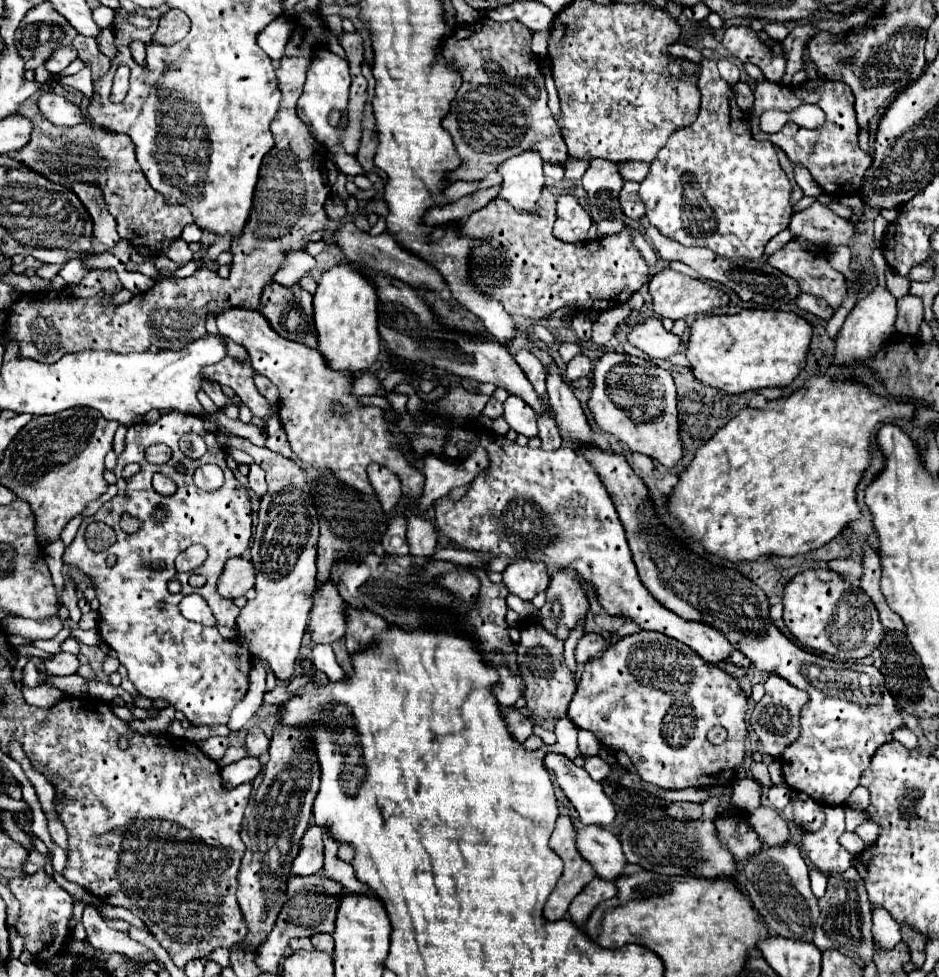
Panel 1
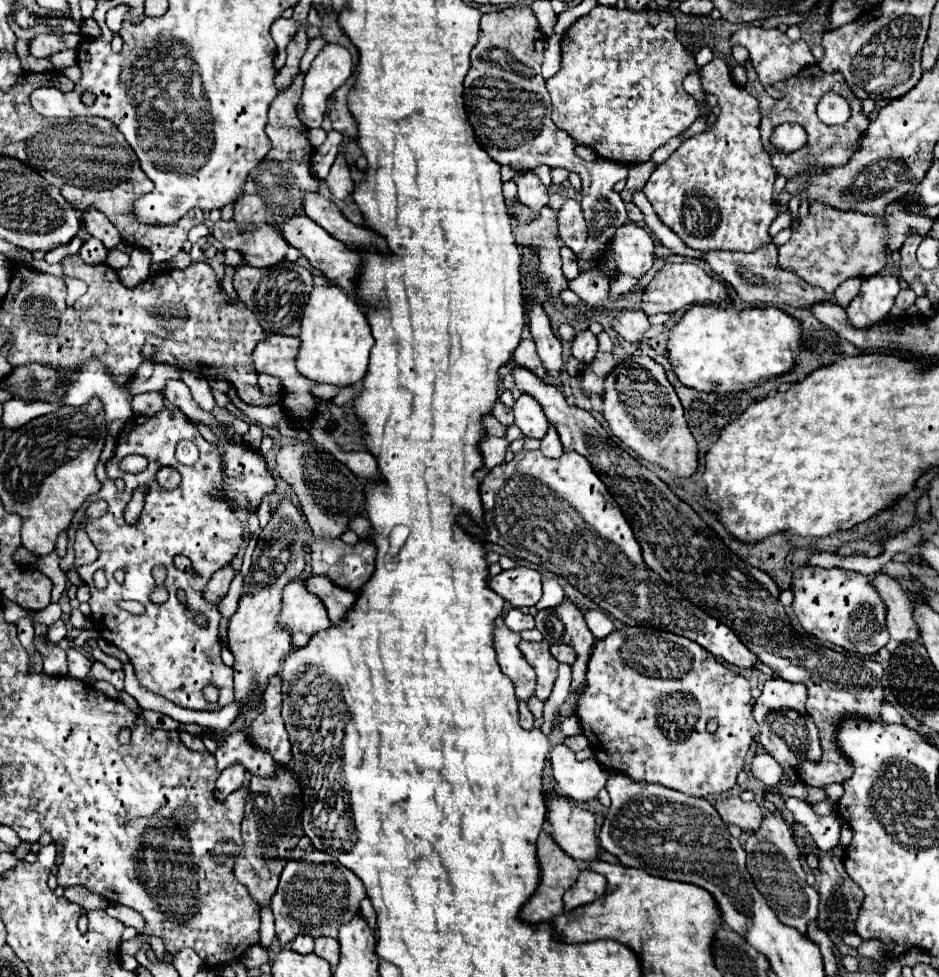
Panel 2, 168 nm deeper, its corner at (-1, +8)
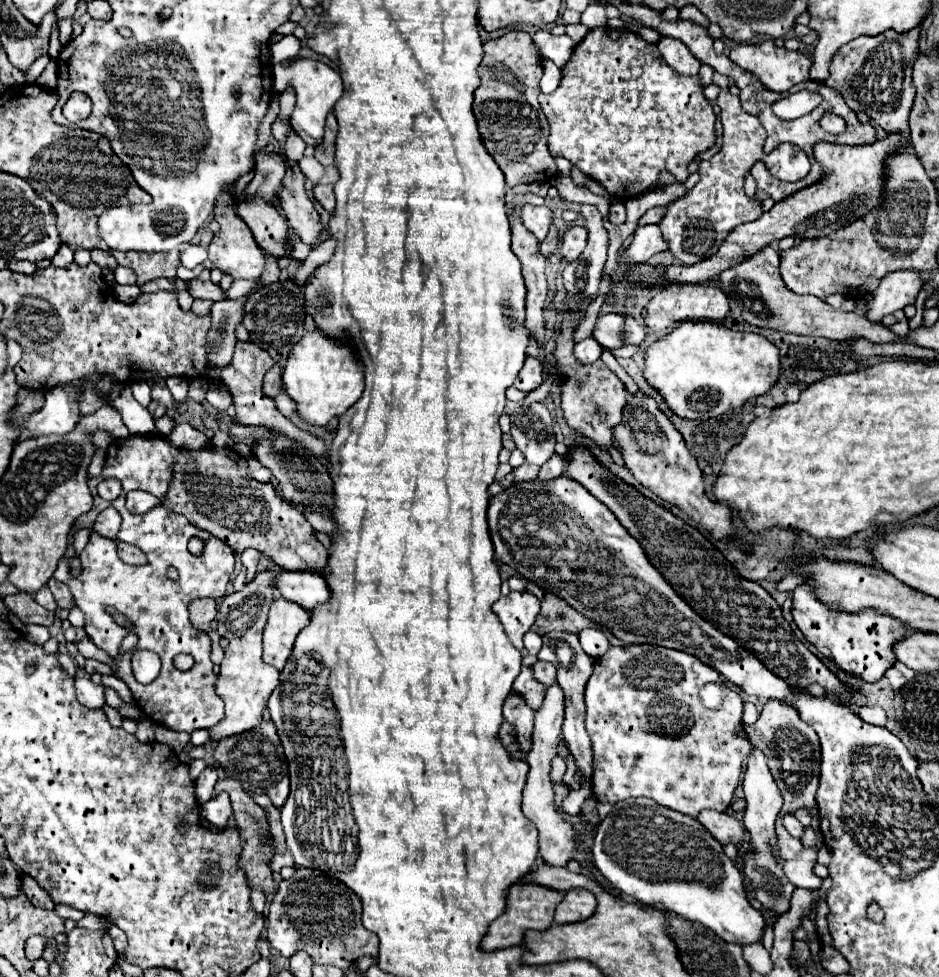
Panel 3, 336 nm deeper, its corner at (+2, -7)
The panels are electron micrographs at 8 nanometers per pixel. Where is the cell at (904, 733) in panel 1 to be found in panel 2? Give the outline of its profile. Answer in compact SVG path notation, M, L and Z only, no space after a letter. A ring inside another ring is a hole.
M885 703L883 705L883 709L881 709L881 719L885 721L885 723L895 723L895 725L903 725L903 717L895 711L895 707L893 705L889 705L889 703Z

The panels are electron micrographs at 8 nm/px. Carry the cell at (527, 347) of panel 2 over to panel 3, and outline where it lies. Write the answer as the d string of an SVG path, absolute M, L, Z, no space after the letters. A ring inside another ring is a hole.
M526 358L524 362L524 368L520 370L518 378L516 378L516 388L522 390L522 392L532 392L534 388L538 388L542 384L542 374L544 374L544 366L542 366L542 360L538 358Z

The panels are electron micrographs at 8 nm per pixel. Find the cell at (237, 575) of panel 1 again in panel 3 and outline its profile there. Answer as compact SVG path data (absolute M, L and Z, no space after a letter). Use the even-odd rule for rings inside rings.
M192 600L188 604L188 612L190 612L190 622L196 630L208 632L210 622L216 618L216 602L214 600Z

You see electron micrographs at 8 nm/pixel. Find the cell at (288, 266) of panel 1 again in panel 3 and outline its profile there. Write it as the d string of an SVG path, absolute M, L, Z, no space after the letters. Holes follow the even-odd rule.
M216 204L214 218L220 222L220 230L214 234L210 248L208 248L212 268L218 268L220 272L230 274L234 280L238 280L238 278L258 280L266 266L266 258L264 258L264 252L256 246L256 240L254 240L250 228L244 224L244 220L240 220L236 216L236 212L230 204Z

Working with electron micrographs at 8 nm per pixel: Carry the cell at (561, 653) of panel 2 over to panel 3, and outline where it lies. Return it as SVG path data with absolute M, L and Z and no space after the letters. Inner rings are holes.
M536 662L532 664L532 670L534 670L534 678L544 686L550 686L556 682L556 668L550 662Z

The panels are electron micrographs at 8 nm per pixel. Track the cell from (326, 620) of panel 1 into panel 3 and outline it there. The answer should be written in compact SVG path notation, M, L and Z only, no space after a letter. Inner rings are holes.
M276 598L268 612L264 628L264 654L262 660L282 670L288 656L292 654L294 640L302 628L308 626L308 612L296 602Z

